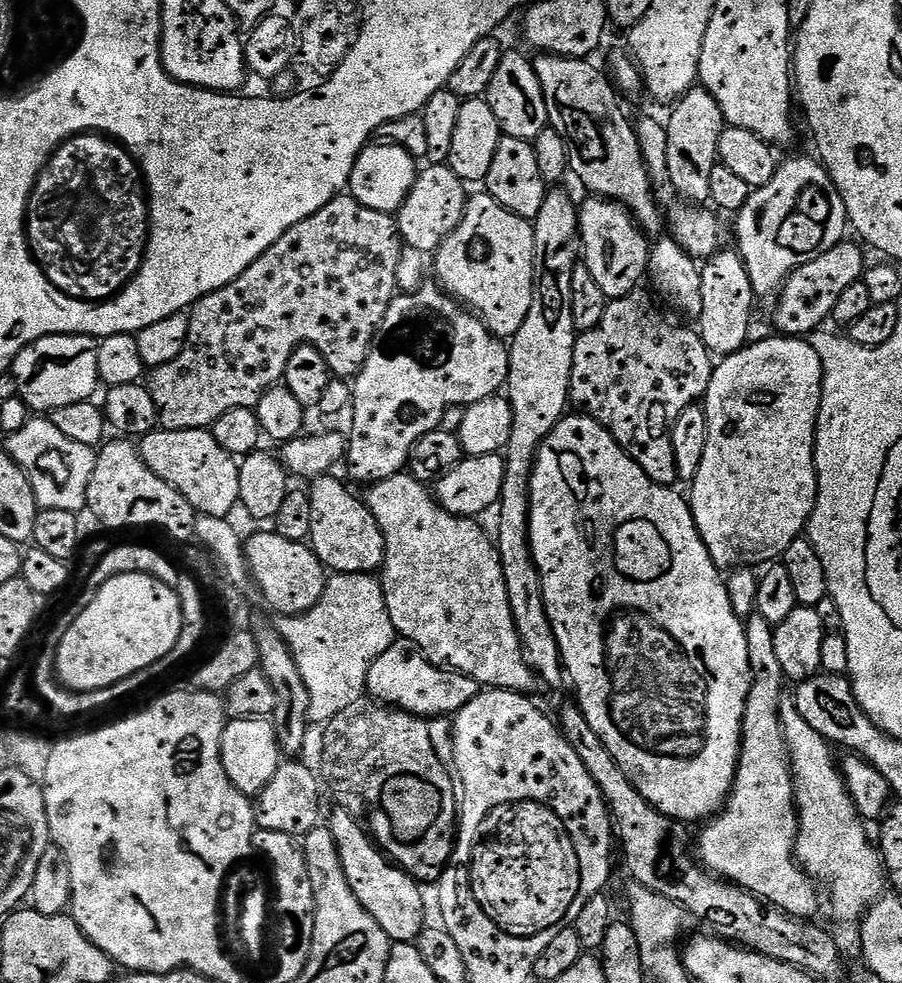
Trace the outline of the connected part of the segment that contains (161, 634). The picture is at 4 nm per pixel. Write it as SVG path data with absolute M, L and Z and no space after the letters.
M122 574L110 578L87 601L88 605L77 611L74 622L66 630L56 651L56 674L63 687L76 694L95 694L101 688L109 688L134 674L146 670L154 662L166 658L182 634L182 606L180 593L173 585L158 582L158 578L146 574Z

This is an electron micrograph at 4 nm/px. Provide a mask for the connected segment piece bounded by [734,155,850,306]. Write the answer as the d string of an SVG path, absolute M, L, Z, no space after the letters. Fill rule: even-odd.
M815 155L785 159L774 178L753 191L734 220L735 247L750 274L755 299L768 306L775 305L791 272L841 244L844 231L850 228L842 194L838 194L830 174Z

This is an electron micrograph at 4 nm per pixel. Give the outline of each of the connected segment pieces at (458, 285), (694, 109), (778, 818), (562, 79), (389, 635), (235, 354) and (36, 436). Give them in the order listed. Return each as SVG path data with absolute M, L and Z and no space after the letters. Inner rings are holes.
M480 190L480 193L469 195L468 205L464 207L462 214L462 222L458 222L458 226L449 236L442 242L442 246L437 248L434 253L436 259L436 276L439 287L443 288L450 296L456 297L461 304L467 306L471 311L483 320L485 326L501 338L511 338L522 326L522 322L526 322L526 314L530 314L530 302L532 301L532 283L536 277L536 229L533 221L524 220L518 214L514 214L510 210L506 210L506 206L502 206L496 199L493 198L487 190Z
M697 86L686 93L683 98L671 105L672 112L666 119L666 166L670 166L670 182L673 193L677 197L685 196L685 201L696 206L704 206L711 201L710 178L720 159L718 142L722 138L726 121L722 114L722 106L707 92L704 87Z
M758 614L747 617L744 625L744 633L746 634L746 646L750 650L750 666L752 667L752 685L750 686L750 694L746 702L746 710L744 711L744 735L740 742L740 765L736 767L736 781L732 787L732 794L728 797L727 804L703 825L704 833L700 836L700 852L698 848L698 856L705 868L717 877L723 878L731 883L745 888L748 892L753 892L755 896L761 900L769 900L771 904L776 904L783 912L787 912L789 916L797 918L812 918L816 911L820 908L820 896L816 893L817 885L811 876L804 871L799 860L796 859L796 831L800 829L800 822L796 810L796 785L794 783L794 775L792 772L792 761L788 757L788 744L784 741L784 724L780 720L780 699L784 696L784 684L786 685L786 677L782 670L781 663L778 662L778 653L774 650L774 634L775 627L770 622L766 622L766 618L762 618Z
M547 54L532 60L538 82L542 82L548 123L566 142L571 175L576 175L592 191L589 193L623 204L641 229L653 234L660 228L660 204L642 158L637 129L620 105L615 83L605 73L604 77L592 62L588 58Z
M342 572L329 575L322 598L309 612L303 612L300 616L280 616L277 621L274 627L281 638L288 643L288 649L307 688L311 704L308 708L308 719L317 726L326 724L343 708L365 695L366 674L370 666L398 636L395 626L390 622L390 614L386 610L384 588L375 575L367 572Z
M351 194L335 196L329 204L322 206L322 210L310 214L310 218L298 222L298 226L286 230L286 234L282 234L282 238L278 238L278 242L274 242L274 246L270 246L270 250L266 250L266 254L259 256L242 275L234 278L234 282L201 296L200 301L192 305L188 312L190 334L186 338L186 346L182 350L182 354L178 354L178 358L174 358L174 362L166 362L166 366L158 366L147 373L146 387L150 398L154 398L159 427L166 432L194 430L195 428L208 430L211 429L214 422L218 422L218 418L222 418L222 414L226 414L226 410L255 409L262 394L266 394L283 381L286 362L290 360L290 354L301 344L312 344L320 351L322 358L326 358L329 373L333 377L356 377L366 362L366 354L370 350L373 338L376 337L377 330L380 329L380 323L390 302L398 295L396 279L398 278L398 262L401 251L402 241L400 228L396 225L396 216L387 212L370 210L366 206L362 206L362 202L358 202Z
M48 418L29 419L22 430L11 433L7 440L6 451L26 474L40 508L70 510L77 514L85 511L90 474L94 474L96 465L93 448L82 446L82 442L74 442L74 438L66 438L66 434L62 434L62 430L58 430L58 426L54 426Z

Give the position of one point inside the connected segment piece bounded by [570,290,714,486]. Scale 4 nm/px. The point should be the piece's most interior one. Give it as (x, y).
(637, 370)

